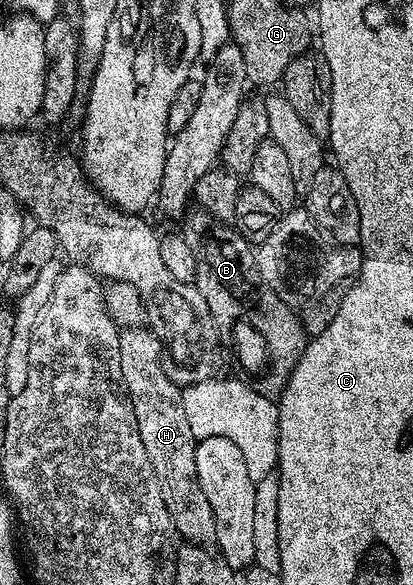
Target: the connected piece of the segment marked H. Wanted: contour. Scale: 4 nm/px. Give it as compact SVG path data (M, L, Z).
M147 326L125 327L118 337L118 361L122 361L122 381L132 402L134 417L138 421L138 437L142 437L142 446L146 448L146 457L150 457L150 465L154 469L154 477L158 477L158 489L162 489L162 501L166 501L166 509L172 518L175 534L180 535L192 545L208 545L215 540L216 522L210 509L210 501L206 501L206 493L202 493L202 485L198 481L198 465L196 464L197 439L190 433L190 421L186 418L186 409L182 406L184 396L181 384L170 381L168 367L164 357L164 347L155 332Z

